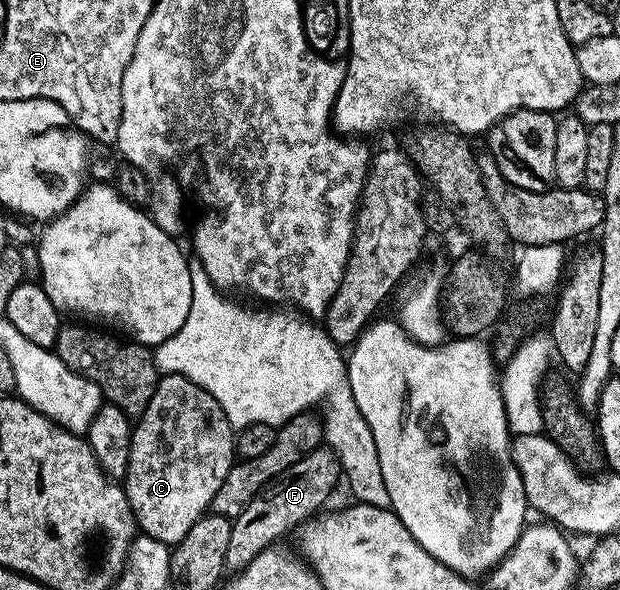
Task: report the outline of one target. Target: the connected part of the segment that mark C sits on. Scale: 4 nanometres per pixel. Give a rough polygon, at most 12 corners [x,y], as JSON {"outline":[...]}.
{"outline":[[162,374],[136,419],[126,499],[173,548],[236,461],[204,388]]}

